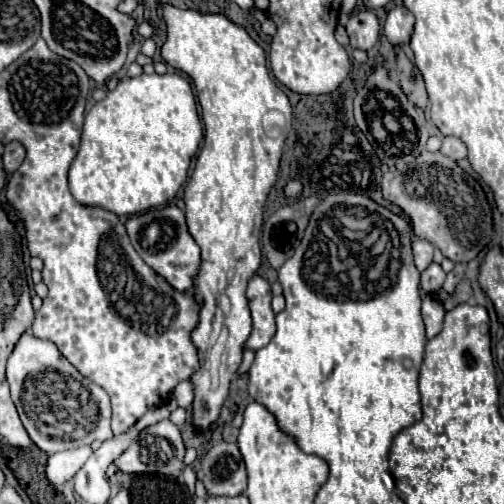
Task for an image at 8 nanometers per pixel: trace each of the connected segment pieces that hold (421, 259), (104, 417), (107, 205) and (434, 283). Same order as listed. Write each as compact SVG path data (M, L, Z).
M414 238L412 240L412 250L414 250L414 262L416 262L416 268L422 272L430 262L432 262L432 254L434 254L434 246L426 240L420 240L420 238Z
M26 330L8 358L6 380L12 400L32 442L46 454L66 448L92 444L92 440L110 440L110 398L92 380L82 376L58 350L52 340L36 338Z
M168 72L164 76L158 76L158 74L142 74L142 76L136 76L136 78L122 78L122 82L108 92L108 96L102 100L102 102L96 102L92 106L92 110L86 114L84 118L84 130L82 130L82 142L80 142L80 150L70 166L70 192L72 196L84 204L84 206L98 206L98 208L104 208L116 216L132 216L132 214L138 214L138 212L144 212L148 208L156 208L156 206L162 206L166 204L168 200L172 200L178 190L185 185L190 168L190 160L192 156L196 154L198 146L203 141L203 126L198 118L198 110L196 110L196 102L194 102L194 94L192 94L192 88L188 84L188 80L176 72Z
M432 262L424 272L422 272L422 288L428 292L428 294L434 294L442 288L446 280L446 272L440 268L440 264Z

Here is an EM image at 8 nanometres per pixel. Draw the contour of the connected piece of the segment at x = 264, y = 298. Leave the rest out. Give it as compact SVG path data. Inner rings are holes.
M252 276L248 282L248 306L252 314L252 332L244 342L244 350L260 350L264 348L276 332L274 312L272 312L272 286L262 276Z

